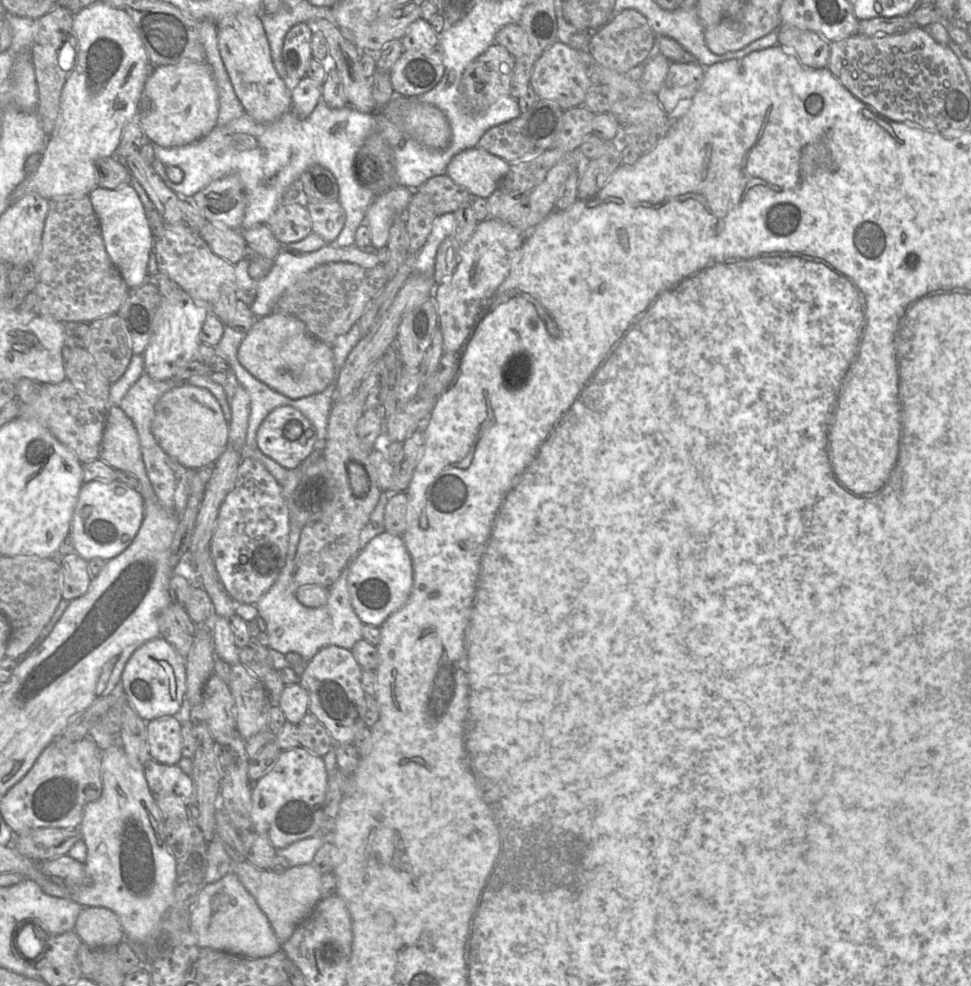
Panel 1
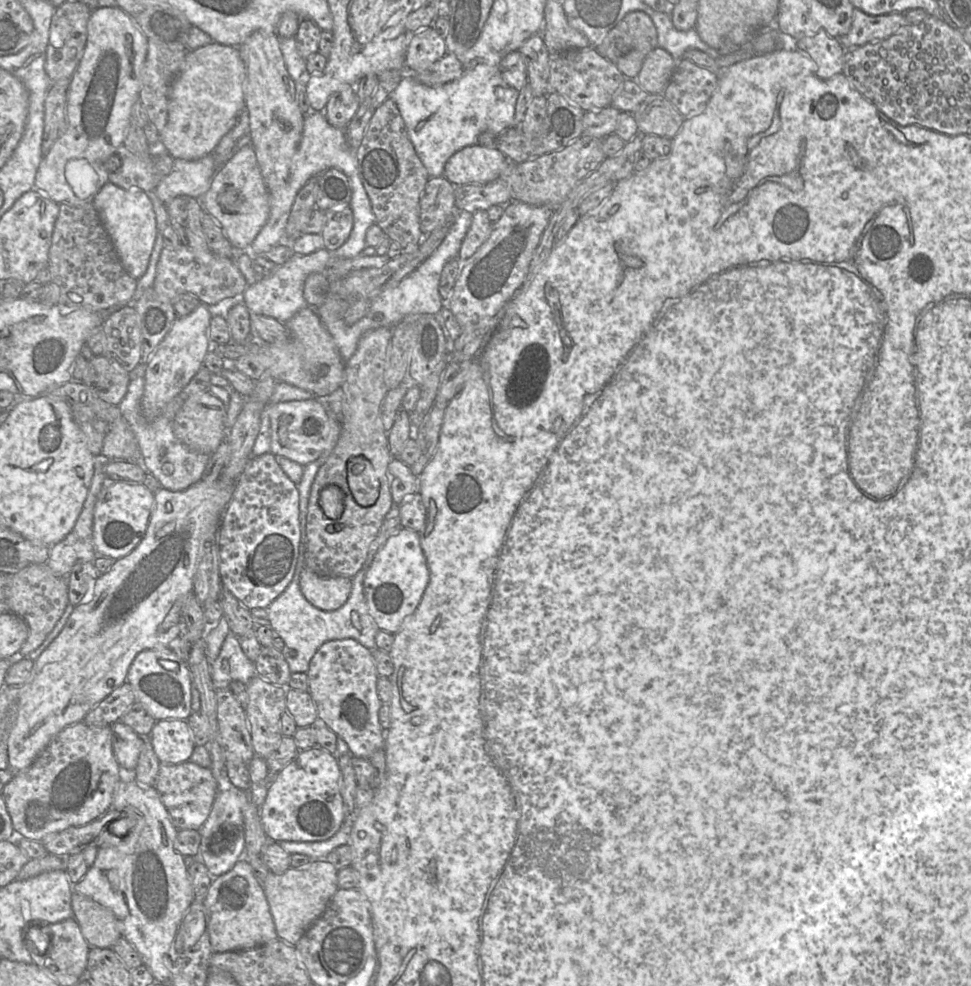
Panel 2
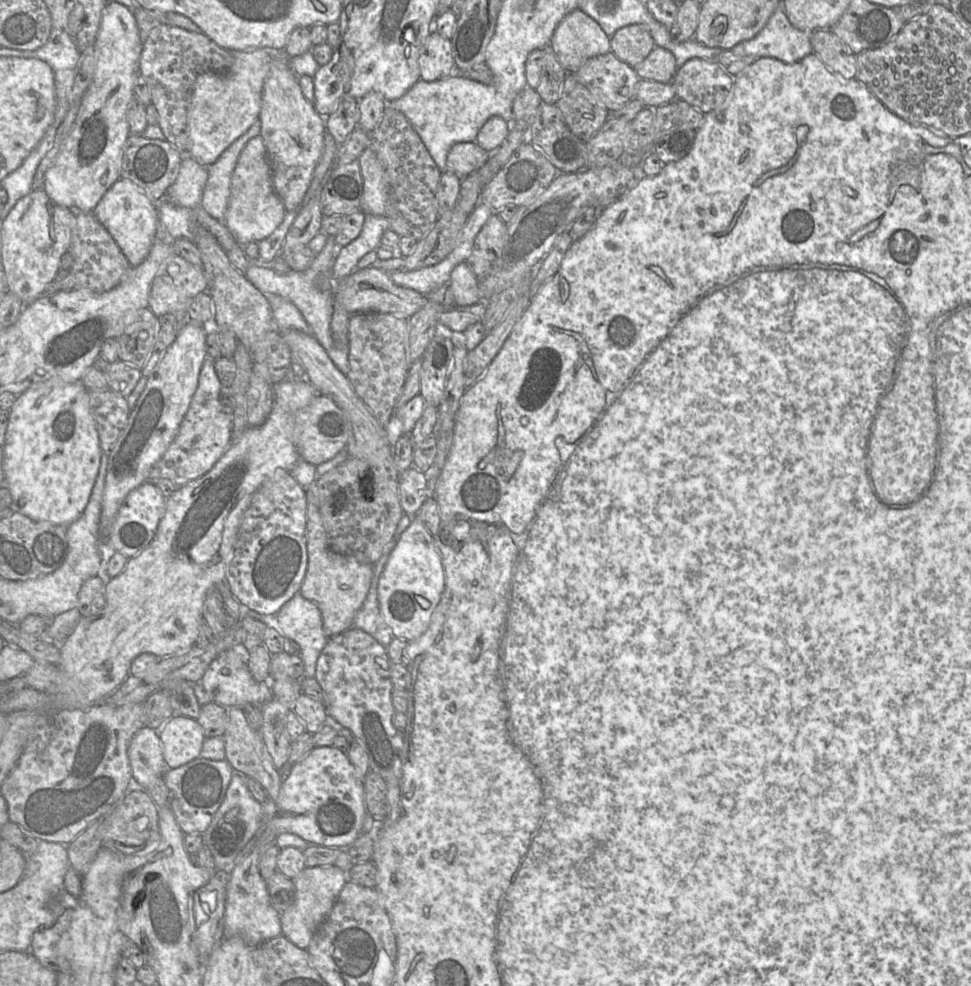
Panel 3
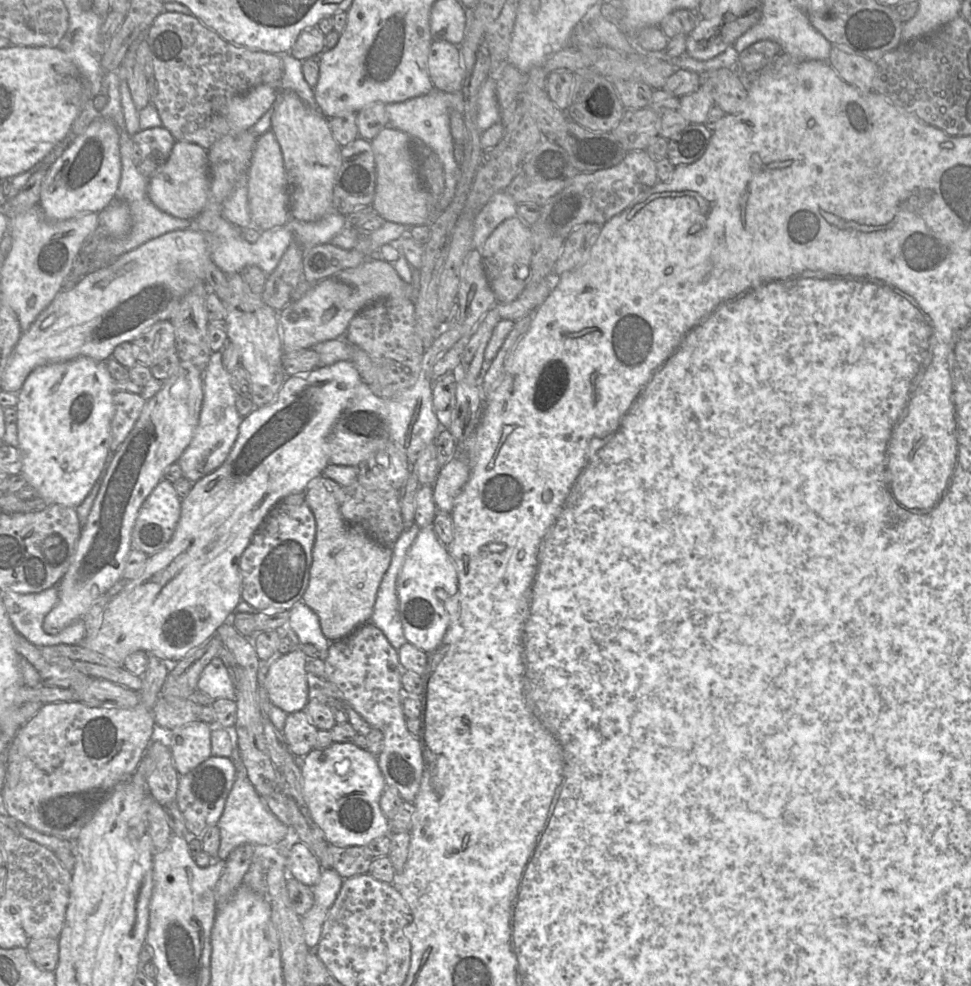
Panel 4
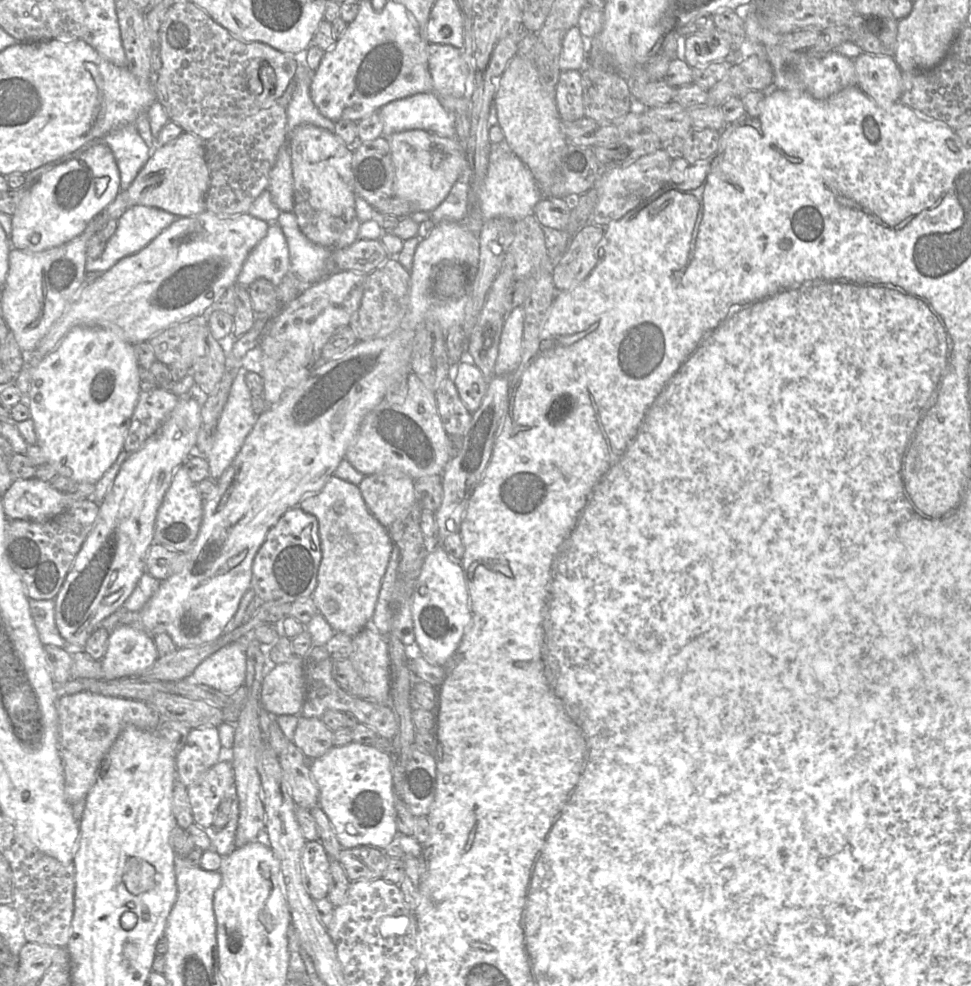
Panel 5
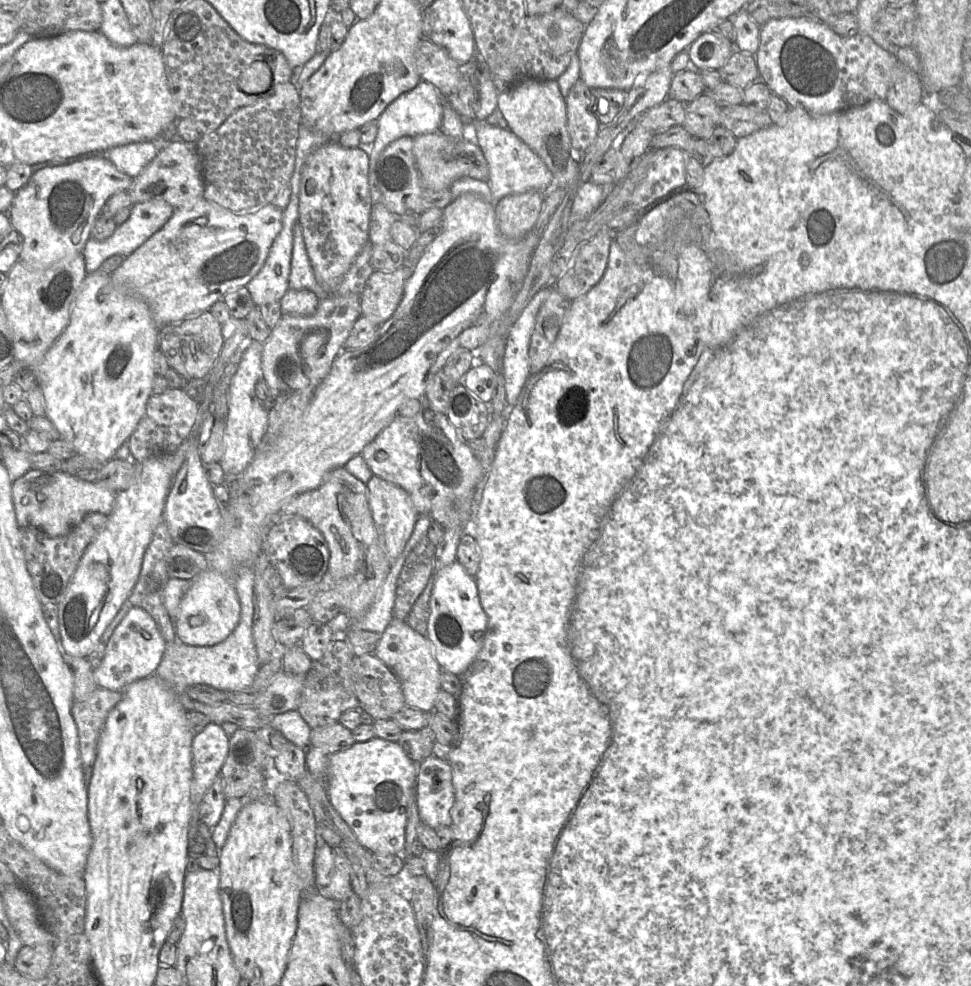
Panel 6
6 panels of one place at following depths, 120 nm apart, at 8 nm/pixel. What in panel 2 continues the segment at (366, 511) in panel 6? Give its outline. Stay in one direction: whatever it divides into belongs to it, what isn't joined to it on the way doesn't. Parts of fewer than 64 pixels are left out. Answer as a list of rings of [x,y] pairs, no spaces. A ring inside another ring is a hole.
[[[300,533],[300,549],[297,572],[300,572],[299,587],[305,599],[318,609],[334,611],[347,601],[352,579],[346,577],[323,577],[305,567],[306,533]]]

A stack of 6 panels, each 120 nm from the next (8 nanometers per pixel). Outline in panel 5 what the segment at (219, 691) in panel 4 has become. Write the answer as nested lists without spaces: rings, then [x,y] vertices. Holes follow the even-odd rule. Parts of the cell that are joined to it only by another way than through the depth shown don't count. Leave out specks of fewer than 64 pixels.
[[[245,642],[230,643],[204,659],[187,679],[232,694],[245,683]]]

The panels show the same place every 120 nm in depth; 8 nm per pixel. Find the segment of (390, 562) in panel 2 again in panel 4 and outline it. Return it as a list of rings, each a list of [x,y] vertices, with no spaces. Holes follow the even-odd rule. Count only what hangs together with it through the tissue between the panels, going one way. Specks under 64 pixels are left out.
[[[432,525],[419,529],[397,578],[400,619],[406,641],[427,654],[444,641],[459,611],[459,582],[456,565]]]

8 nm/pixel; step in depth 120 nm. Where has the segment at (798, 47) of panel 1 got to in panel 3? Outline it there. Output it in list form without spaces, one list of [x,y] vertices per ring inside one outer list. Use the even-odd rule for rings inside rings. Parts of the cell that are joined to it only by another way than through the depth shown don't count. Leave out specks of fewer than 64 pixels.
[[[816,30],[810,35],[813,54],[845,79],[856,79],[856,55],[830,30]]]

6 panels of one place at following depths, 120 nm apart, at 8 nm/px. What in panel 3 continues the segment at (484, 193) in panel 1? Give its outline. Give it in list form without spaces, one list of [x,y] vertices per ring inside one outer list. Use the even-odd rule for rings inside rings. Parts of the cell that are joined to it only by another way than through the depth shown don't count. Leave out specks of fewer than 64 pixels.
[[[476,142],[455,143],[447,155],[447,171],[463,179],[481,168],[488,157],[489,153],[480,148]]]

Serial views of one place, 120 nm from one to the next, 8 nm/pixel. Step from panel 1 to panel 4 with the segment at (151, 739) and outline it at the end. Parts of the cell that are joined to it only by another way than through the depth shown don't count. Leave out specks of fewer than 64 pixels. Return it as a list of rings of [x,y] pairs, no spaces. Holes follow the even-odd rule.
[[[196,720],[174,730],[156,727],[154,740],[170,749],[177,772],[184,775],[212,756],[211,732],[209,724]]]

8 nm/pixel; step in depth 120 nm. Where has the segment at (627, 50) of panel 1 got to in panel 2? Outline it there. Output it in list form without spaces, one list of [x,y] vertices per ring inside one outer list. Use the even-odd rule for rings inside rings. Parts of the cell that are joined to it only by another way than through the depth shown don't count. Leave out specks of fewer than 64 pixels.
[[[633,11],[607,33],[595,50],[616,64],[620,57],[630,51],[647,55],[657,46],[657,31],[651,18],[642,11]]]

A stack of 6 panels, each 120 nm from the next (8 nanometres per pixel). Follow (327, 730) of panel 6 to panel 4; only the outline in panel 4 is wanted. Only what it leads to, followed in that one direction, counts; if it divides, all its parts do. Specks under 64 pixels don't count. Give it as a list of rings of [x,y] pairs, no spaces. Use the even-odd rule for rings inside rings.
[[[304,710],[287,714],[283,734],[290,752],[297,758],[304,757],[313,749],[317,731]]]

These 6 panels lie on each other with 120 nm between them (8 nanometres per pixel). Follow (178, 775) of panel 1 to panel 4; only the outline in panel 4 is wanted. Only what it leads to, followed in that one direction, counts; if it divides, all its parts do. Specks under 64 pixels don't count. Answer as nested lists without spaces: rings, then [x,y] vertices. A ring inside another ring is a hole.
[[[210,756],[187,774],[179,776],[176,802],[192,837],[200,838],[209,827],[218,823],[236,775],[236,763],[232,758]]]

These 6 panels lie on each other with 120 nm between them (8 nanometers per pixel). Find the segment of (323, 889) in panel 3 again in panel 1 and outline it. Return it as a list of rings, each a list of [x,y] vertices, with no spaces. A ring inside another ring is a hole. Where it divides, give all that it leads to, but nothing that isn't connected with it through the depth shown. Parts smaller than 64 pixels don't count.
[[[232,861],[231,872],[237,875],[246,890],[254,897],[281,945],[291,937],[296,927],[310,915],[321,900],[322,874],[312,864],[294,866],[276,873],[260,869],[248,861]]]

